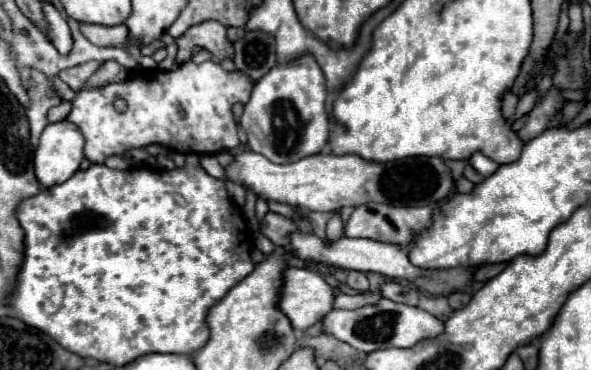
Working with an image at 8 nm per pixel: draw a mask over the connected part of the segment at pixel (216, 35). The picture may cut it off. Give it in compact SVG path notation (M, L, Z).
M213 20L189 28L181 38L177 38L177 44L179 44L179 52L177 52L179 64L191 58L193 46L201 46L209 50L219 60L225 60L225 58L233 60L233 42L229 42L227 38L227 28Z

